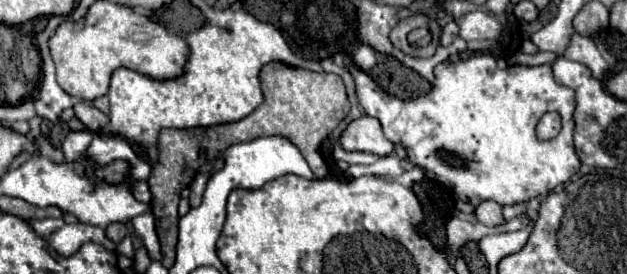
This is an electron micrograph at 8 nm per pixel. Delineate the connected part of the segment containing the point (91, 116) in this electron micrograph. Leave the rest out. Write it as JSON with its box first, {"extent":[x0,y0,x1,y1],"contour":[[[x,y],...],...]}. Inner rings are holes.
{"extent":[74,103,108,131],"contour":[[[76,103],[74,105],[74,113],[76,117],[90,129],[90,131],[98,131],[102,127],[108,125],[108,117],[96,109],[94,105],[88,105],[88,103]]]}

